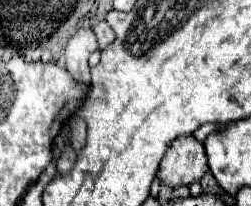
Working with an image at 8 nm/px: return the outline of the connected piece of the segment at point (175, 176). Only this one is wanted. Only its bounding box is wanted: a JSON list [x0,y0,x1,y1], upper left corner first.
[158,135,208,187]

